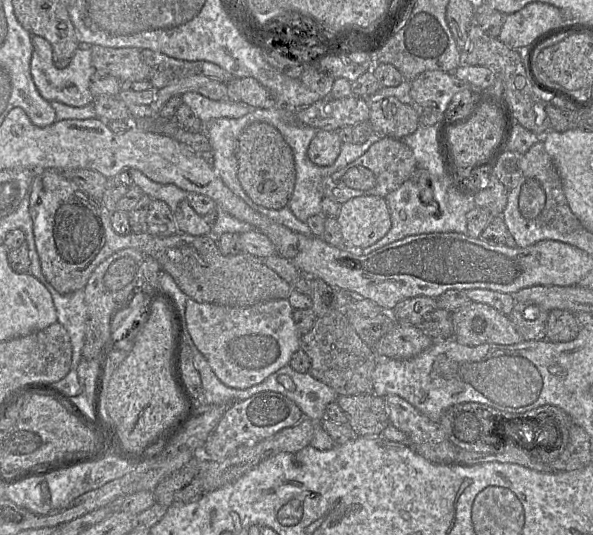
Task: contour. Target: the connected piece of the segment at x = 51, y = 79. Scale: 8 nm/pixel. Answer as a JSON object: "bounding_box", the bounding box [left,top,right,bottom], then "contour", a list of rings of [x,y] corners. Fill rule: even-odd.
{"bounding_box":[30,35,96,107],"contour":[[[31,35],[33,47],[30,61],[30,73],[39,94],[48,102],[57,101],[71,107],[83,107],[94,100],[90,92],[90,79],[96,71],[91,61],[91,46],[81,46],[75,51],[70,63],[63,69],[58,69],[53,62],[53,51],[44,38]]]}

